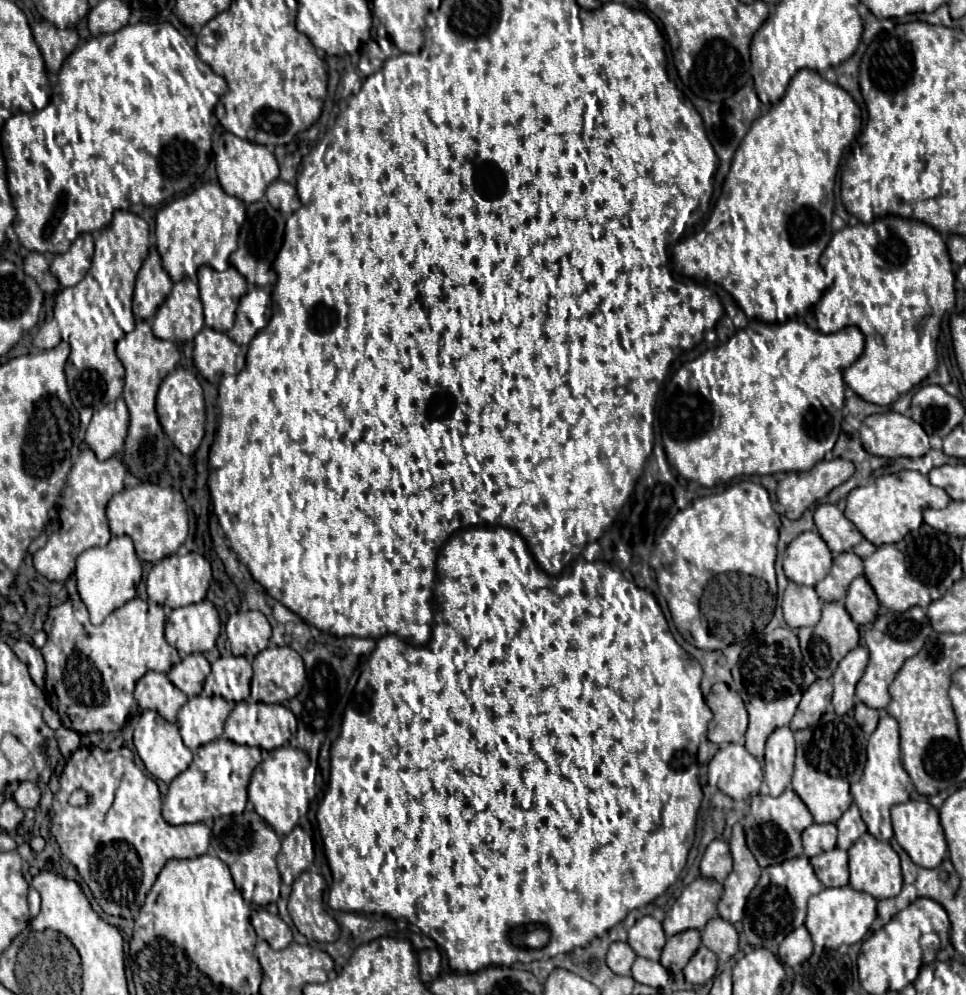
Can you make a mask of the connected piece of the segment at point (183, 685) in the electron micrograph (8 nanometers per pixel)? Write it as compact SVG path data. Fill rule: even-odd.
M186 655L176 667L168 671L168 679L188 697L194 697L202 691L204 679L210 673L210 663L204 655Z

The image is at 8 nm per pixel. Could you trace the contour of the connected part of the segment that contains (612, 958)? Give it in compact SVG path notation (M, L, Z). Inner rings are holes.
M612 943L606 953L606 965L616 975L630 975L630 967L636 959L636 953L632 953L632 947L628 943Z

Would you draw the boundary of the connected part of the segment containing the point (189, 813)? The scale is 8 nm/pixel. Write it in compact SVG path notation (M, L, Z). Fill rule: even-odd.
M226 739L202 745L194 755L190 767L180 773L170 785L162 805L162 815L170 825L204 823L224 815L240 815L246 807L246 787L254 767L262 761L258 747L236 745Z

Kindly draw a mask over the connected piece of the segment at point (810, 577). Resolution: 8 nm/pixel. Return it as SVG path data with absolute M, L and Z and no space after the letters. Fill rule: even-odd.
M816 531L800 533L786 549L784 573L798 585L814 587L832 567L832 553Z

